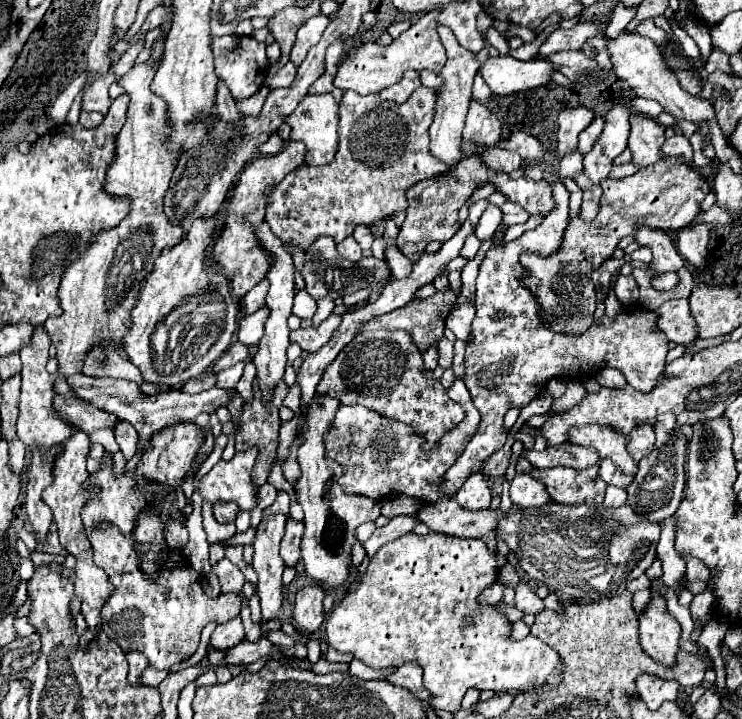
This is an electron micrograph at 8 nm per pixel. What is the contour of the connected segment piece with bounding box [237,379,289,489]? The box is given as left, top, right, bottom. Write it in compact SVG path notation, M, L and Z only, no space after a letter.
M258 380L253 381L253 401L251 403L243 403L243 413L239 417L239 431L237 431L237 451L247 451L249 447L255 447L259 451L255 467L253 467L253 485L255 489L259 489L263 483L267 483L267 475L269 475L269 465L273 463L275 455L277 455L277 433L279 433L279 407L281 401L285 399L289 387L285 385L285 381L281 380L275 387L275 392L271 403L265 407L262 401L262 394L259 390Z

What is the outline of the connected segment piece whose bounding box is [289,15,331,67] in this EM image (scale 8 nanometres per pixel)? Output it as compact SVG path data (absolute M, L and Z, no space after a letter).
M317 15L317 17L311 17L303 23L303 27L297 31L297 39L293 43L293 49L291 49L291 61L295 67L299 67L303 63L303 59L307 57L307 51L309 47L317 45L317 41L321 39L325 27L331 23L329 17L325 15Z

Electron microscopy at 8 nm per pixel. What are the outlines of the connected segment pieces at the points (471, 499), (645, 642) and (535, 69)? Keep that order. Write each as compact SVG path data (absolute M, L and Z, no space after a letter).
M473 473L463 487L457 491L455 501L469 511L479 511L479 509L487 509L491 505L491 493L487 487L487 481L481 473Z
M651 591L651 601L639 615L639 643L643 651L657 663L673 665L679 651L681 625L667 611L665 597L659 591Z
M501 55L487 57L479 71L483 81L495 95L511 95L539 85L547 85L555 69L549 61L543 59L517 61L511 55Z

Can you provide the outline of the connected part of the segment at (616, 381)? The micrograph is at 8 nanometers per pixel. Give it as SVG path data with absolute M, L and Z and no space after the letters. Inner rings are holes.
M601 369L595 379L597 379L599 385L611 387L611 389L623 389L627 385L625 377L617 369Z

